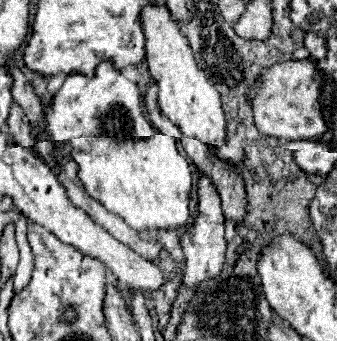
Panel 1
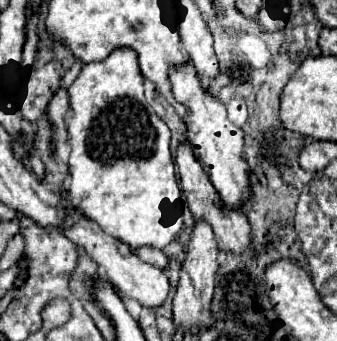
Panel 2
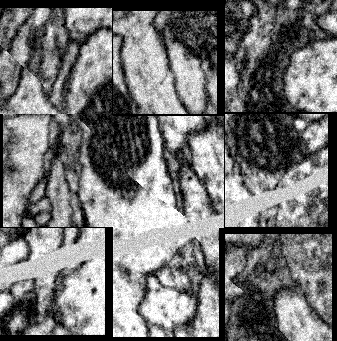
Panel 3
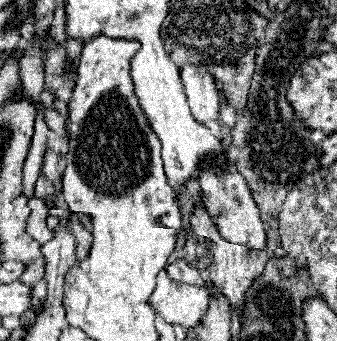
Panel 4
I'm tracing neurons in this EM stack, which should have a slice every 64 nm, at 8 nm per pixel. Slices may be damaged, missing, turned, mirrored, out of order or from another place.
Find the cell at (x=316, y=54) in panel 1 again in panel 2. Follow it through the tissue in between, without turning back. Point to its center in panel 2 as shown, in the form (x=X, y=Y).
(x=336, y=42)

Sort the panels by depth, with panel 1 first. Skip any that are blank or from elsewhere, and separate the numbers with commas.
1, 2, 3, 4

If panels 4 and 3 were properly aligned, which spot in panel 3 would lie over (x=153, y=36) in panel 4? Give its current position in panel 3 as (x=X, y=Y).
(x=143, y=29)

